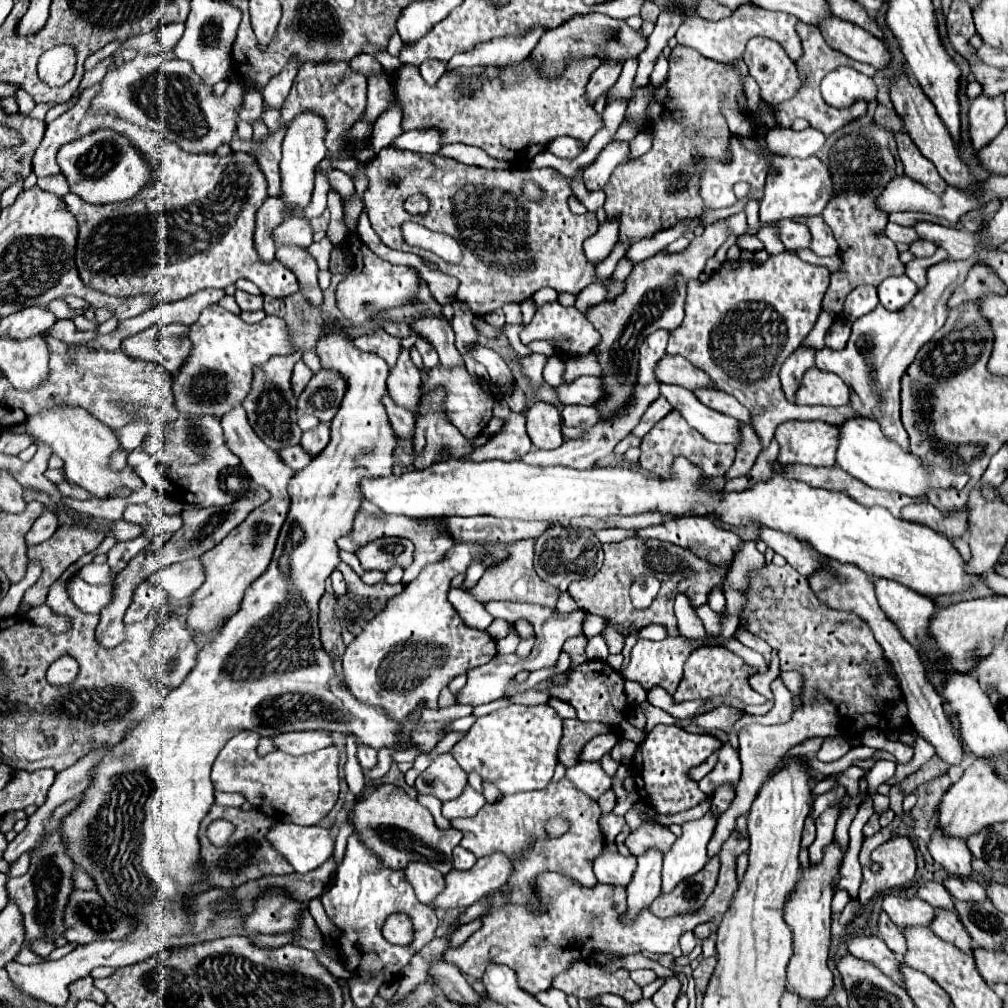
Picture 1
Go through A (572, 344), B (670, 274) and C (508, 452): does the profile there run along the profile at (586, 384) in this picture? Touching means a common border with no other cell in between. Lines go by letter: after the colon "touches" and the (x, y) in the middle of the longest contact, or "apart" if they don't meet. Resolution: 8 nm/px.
A: apart
B: touches (601, 389)
C: apart

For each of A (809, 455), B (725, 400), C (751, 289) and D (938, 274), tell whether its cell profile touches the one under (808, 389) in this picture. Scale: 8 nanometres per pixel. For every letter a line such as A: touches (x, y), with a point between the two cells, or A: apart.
A: apart
B: apart
C: touches (819, 404)
D: touches (839, 378)

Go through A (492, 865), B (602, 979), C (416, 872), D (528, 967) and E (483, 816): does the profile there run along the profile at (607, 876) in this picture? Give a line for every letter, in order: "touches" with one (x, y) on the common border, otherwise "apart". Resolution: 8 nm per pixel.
A: apart
B: apart
C: apart
D: touches (612, 884)
E: touches (593, 867)

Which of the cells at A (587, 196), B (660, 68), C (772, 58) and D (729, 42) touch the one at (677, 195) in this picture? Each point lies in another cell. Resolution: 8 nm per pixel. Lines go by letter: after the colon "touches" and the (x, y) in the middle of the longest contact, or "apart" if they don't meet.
A: touches (605, 197)
B: touches (667, 71)
C: touches (746, 65)
D: touches (708, 56)

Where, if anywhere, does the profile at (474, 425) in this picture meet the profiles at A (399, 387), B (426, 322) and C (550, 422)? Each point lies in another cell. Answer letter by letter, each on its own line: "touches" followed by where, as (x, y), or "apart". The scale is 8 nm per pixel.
A: touches (421, 383)
B: touches (450, 367)
C: apart

